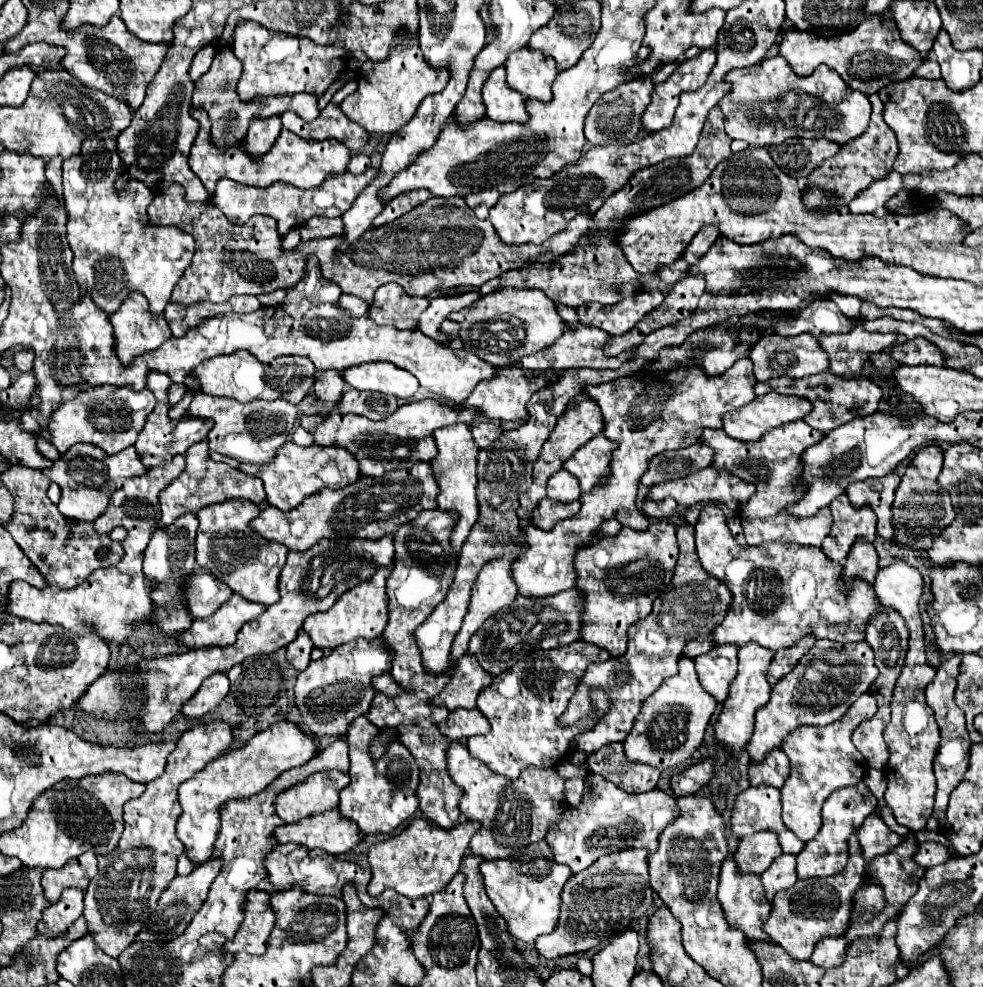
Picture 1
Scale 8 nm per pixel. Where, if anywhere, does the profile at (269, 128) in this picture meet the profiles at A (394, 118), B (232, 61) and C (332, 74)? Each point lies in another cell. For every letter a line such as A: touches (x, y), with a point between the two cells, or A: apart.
A: apart
B: touches (256, 120)
C: apart

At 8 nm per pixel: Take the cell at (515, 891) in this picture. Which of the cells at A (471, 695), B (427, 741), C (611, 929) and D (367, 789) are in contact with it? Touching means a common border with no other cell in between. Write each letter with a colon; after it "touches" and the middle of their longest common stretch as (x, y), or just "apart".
A: apart
B: apart
C: touches (559, 912)
D: apart

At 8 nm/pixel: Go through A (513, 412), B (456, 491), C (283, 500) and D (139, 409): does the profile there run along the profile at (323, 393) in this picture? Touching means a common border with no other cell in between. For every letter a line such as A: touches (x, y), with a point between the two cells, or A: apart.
A: touches (471, 407)
B: touches (441, 427)
C: touches (345, 450)
D: apart

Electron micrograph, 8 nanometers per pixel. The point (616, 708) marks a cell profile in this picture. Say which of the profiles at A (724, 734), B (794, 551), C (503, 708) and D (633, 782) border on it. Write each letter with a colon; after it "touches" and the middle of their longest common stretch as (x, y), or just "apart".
A: apart
B: touches (712, 576)
C: touches (576, 691)
D: touches (604, 746)

